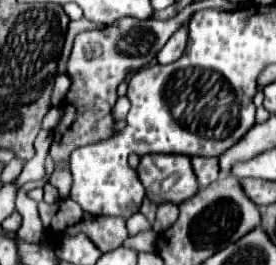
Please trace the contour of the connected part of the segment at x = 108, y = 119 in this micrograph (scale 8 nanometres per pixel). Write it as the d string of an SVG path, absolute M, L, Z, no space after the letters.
M132 16L120 18L110 26L86 30L80 32L74 38L72 54L66 64L66 74L70 76L72 84L66 94L66 106L60 122L52 130L52 144L50 144L50 156L54 160L54 172L50 176L50 184L58 188L60 198L68 198L70 186L72 186L72 174L70 174L70 154L88 144L98 144L102 140L112 138L114 132L114 116L112 108L118 100L118 84L136 68L146 66L150 60L156 58L158 50L168 42L172 36L172 28L180 26L182 22L172 20L138 20Z

